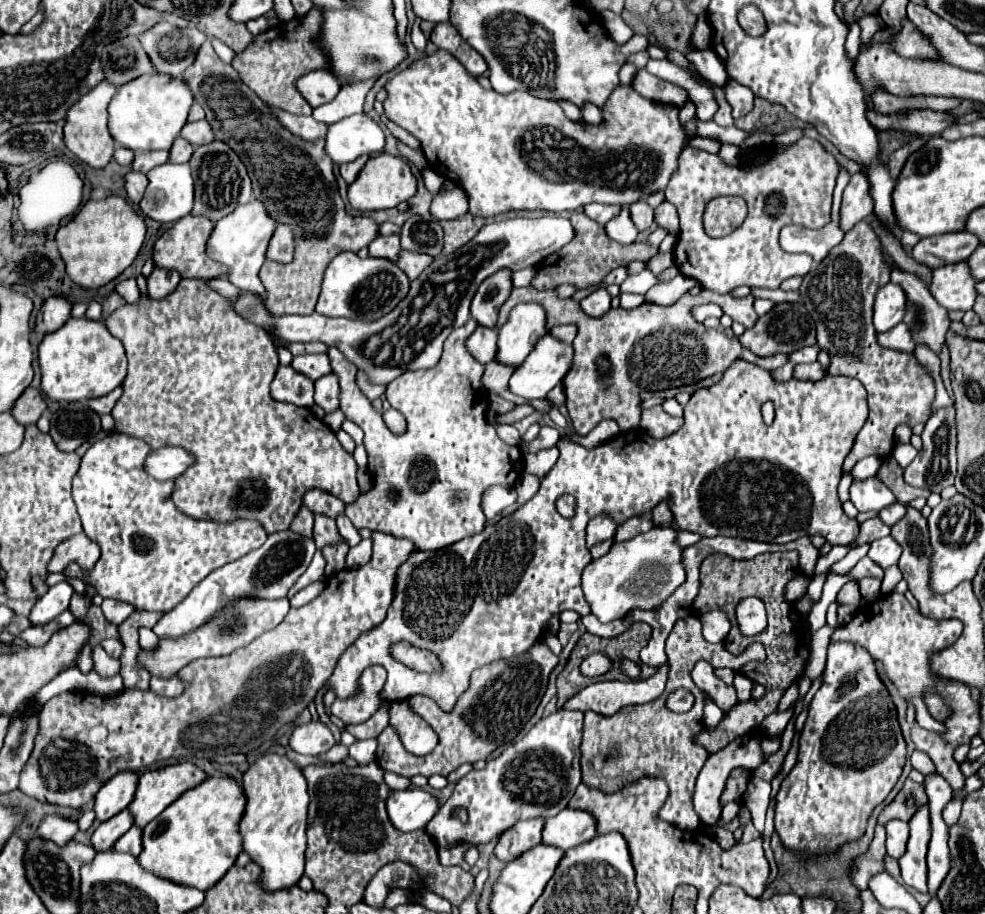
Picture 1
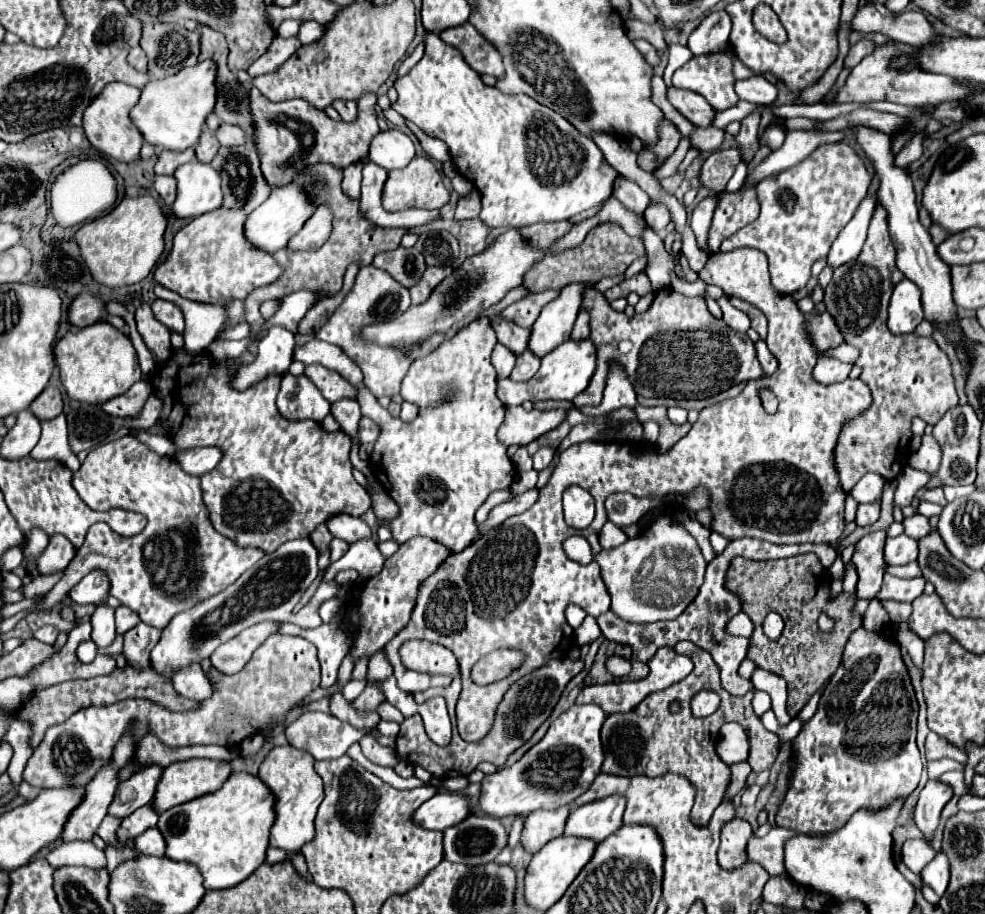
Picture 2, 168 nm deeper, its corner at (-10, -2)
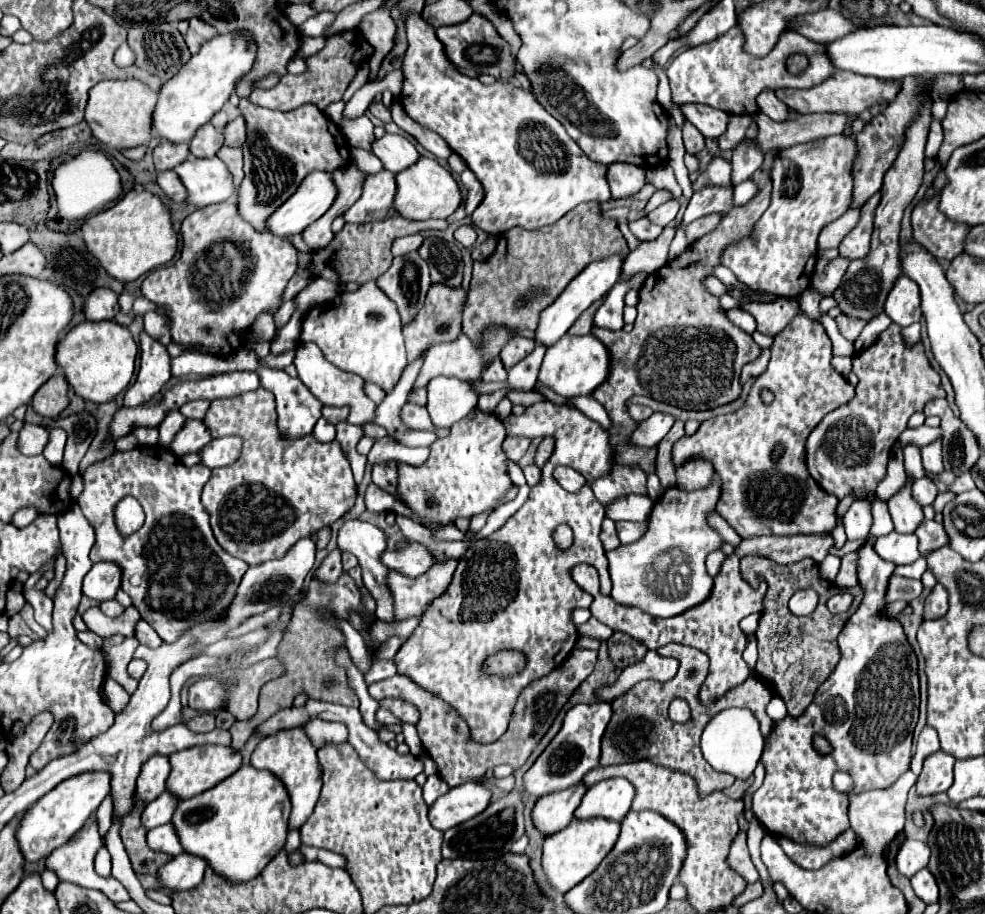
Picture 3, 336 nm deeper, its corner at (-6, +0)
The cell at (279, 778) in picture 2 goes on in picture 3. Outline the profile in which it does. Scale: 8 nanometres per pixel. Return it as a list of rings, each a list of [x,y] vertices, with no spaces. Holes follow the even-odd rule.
[[[297,726],[297,728],[289,728],[289,730],[279,730],[271,736],[265,736],[255,752],[251,754],[251,764],[259,770],[269,770],[273,772],[279,780],[283,780],[289,796],[291,796],[291,816],[289,816],[289,830],[295,830],[299,826],[303,826],[303,822],[309,818],[311,810],[315,808],[317,800],[319,800],[319,792],[321,792],[321,766],[317,760],[317,748],[313,746],[313,742],[307,738],[305,728]]]

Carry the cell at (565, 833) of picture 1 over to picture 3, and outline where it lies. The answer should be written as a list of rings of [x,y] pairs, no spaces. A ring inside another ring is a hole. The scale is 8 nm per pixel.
[[[609,778],[597,782],[583,796],[581,806],[575,810],[575,818],[611,818],[621,822],[631,810],[635,788],[625,778]]]

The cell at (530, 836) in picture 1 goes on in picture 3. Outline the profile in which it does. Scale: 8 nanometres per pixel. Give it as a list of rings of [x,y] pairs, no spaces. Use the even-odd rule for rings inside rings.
[[[577,782],[575,786],[561,790],[557,794],[545,794],[537,800],[531,816],[533,824],[545,834],[555,834],[555,830],[563,830],[573,820],[573,810],[579,806],[583,792],[587,792],[587,786],[583,782]]]

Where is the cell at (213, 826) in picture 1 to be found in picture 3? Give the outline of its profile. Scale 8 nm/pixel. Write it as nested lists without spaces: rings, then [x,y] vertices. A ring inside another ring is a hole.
[[[241,766],[215,788],[181,800],[171,822],[185,852],[205,858],[217,874],[231,882],[247,882],[285,848],[289,812],[291,800],[279,778],[253,766]]]

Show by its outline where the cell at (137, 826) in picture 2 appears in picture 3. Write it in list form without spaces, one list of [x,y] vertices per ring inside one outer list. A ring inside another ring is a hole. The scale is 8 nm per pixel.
[[[163,792],[159,798],[147,804],[141,822],[145,828],[155,828],[161,824],[167,824],[171,820],[171,814],[175,812],[175,806],[179,804],[179,798],[173,796],[171,792]]]

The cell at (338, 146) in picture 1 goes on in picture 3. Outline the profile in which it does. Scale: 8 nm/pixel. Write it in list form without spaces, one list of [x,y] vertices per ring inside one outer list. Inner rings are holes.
[[[385,134],[383,138],[375,140],[373,154],[383,162],[385,170],[393,174],[409,168],[421,158],[417,148],[401,134]]]

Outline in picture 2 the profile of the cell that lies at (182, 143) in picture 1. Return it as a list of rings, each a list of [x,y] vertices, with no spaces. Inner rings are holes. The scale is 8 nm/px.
[[[205,130],[205,132],[201,134],[201,138],[199,138],[197,148],[195,148],[195,152],[197,152],[197,160],[209,164],[209,162],[215,158],[217,150],[219,150],[219,142],[215,140],[215,134],[213,134],[211,130]]]

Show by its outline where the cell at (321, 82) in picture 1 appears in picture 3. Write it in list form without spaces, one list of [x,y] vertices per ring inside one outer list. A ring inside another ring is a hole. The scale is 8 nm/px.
[[[361,116],[357,120],[343,120],[341,122],[341,132],[347,138],[349,146],[371,150],[371,142],[375,138],[373,138],[373,124],[367,116]]]

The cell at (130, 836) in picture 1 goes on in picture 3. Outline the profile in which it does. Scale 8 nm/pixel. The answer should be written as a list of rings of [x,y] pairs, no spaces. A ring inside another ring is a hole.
[[[163,824],[163,826],[149,830],[147,832],[147,844],[157,852],[161,852],[161,850],[183,850],[183,846],[175,834],[175,828],[171,824]]]

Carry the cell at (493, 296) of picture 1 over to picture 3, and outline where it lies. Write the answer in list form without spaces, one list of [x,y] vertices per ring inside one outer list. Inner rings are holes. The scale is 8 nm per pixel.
[[[517,336],[517,338],[511,338],[511,340],[503,346],[499,358],[501,358],[503,366],[509,370],[509,368],[515,366],[517,362],[521,362],[527,354],[531,354],[533,348],[535,348],[535,340],[519,338],[519,336]]]

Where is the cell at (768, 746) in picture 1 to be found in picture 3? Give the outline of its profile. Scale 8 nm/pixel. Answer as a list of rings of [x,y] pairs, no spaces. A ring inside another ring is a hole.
[[[667,644],[657,650],[657,654],[673,656],[679,658],[679,672],[671,682],[639,682],[627,694],[621,694],[615,698],[613,704],[613,716],[611,722],[603,734],[601,742],[601,764],[623,764],[623,762],[633,762],[633,760],[651,760],[681,772],[691,774],[697,780],[699,792],[701,794],[711,794],[717,790],[725,790],[735,782],[735,776],[731,774],[721,774],[711,768],[711,764],[703,758],[701,748],[699,748],[699,738],[705,728],[705,724],[721,710],[725,708],[749,708],[753,714],[757,714],[757,720],[761,724],[763,736],[769,734],[773,720],[767,716],[765,706],[771,700],[771,690],[767,690],[765,684],[759,682],[759,678],[750,677],[743,684],[725,692],[721,700],[715,700],[711,706],[703,706],[701,700],[697,700],[697,692],[703,684],[703,678],[707,678],[707,654],[699,652],[697,648],[687,648],[681,644]],[[673,698],[683,698],[691,706],[691,720],[685,724],[677,724],[667,716],[669,702]]]

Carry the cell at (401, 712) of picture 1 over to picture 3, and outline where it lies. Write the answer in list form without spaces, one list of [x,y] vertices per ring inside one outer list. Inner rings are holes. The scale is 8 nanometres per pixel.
[[[385,698],[379,704],[389,708],[395,714],[395,718],[399,718],[405,724],[417,724],[419,722],[419,710],[411,702],[405,702],[399,698]]]

